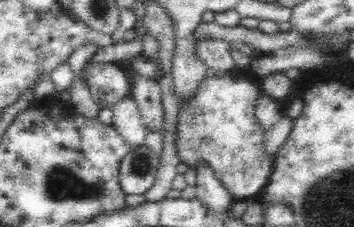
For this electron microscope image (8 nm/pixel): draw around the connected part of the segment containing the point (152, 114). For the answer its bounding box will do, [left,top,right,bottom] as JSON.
[117,59,164,132]

